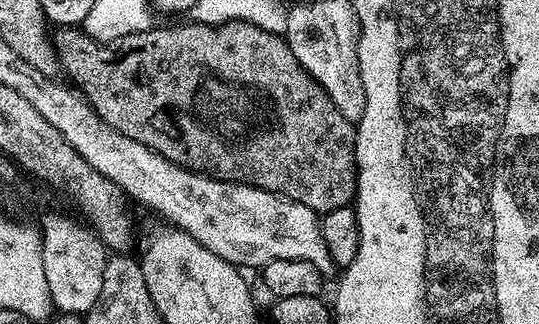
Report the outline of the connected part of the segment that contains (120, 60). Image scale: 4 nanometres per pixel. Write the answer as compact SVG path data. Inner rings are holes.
M241 20L219 25L186 23L177 24L174 28L152 26L142 32L127 34L106 43L97 41L80 27L57 26L52 29L51 41L53 52L57 55L57 64L70 76L68 79L72 87L85 97L86 102L95 110L95 114L99 114L99 118L103 118L107 126L115 126L119 134L127 134L127 138L143 142L143 146L147 146L152 152L158 152L172 163L203 173L216 174L221 178L252 184L265 191L293 199L309 207L316 214L350 207L357 194L357 130L354 121L345 118L339 112L339 106L335 106L331 98L327 98L327 90L323 90L323 86L319 86L319 82L315 82L315 78L311 78L311 74L303 70L299 58L295 58L289 49L289 43L284 35L269 33L257 25Z

